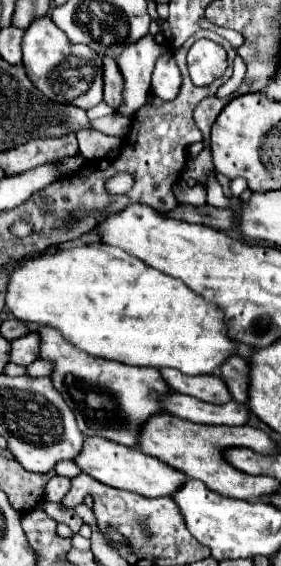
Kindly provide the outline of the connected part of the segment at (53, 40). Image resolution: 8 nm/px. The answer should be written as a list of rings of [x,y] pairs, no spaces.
[[[40,17],[34,23],[30,23],[30,27],[24,33],[22,39],[22,55],[24,55],[24,69],[26,75],[30,77],[30,81],[34,83],[34,87],[38,87],[38,91],[42,91],[44,95],[48,95],[48,71],[56,65],[60,65],[62,61],[66,61],[70,55],[80,57],[80,59],[98,59],[96,53],[92,55],[92,51],[86,45],[74,45],[66,33],[62,29],[58,29],[54,25],[54,21],[50,17]]]

